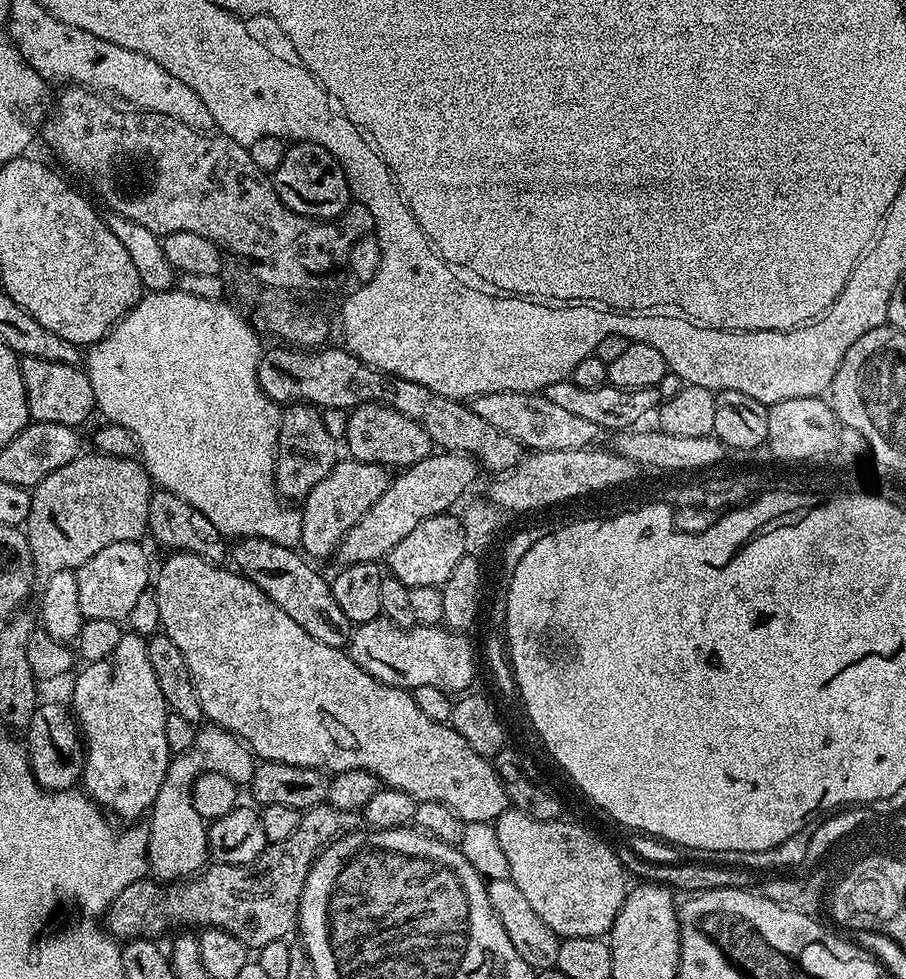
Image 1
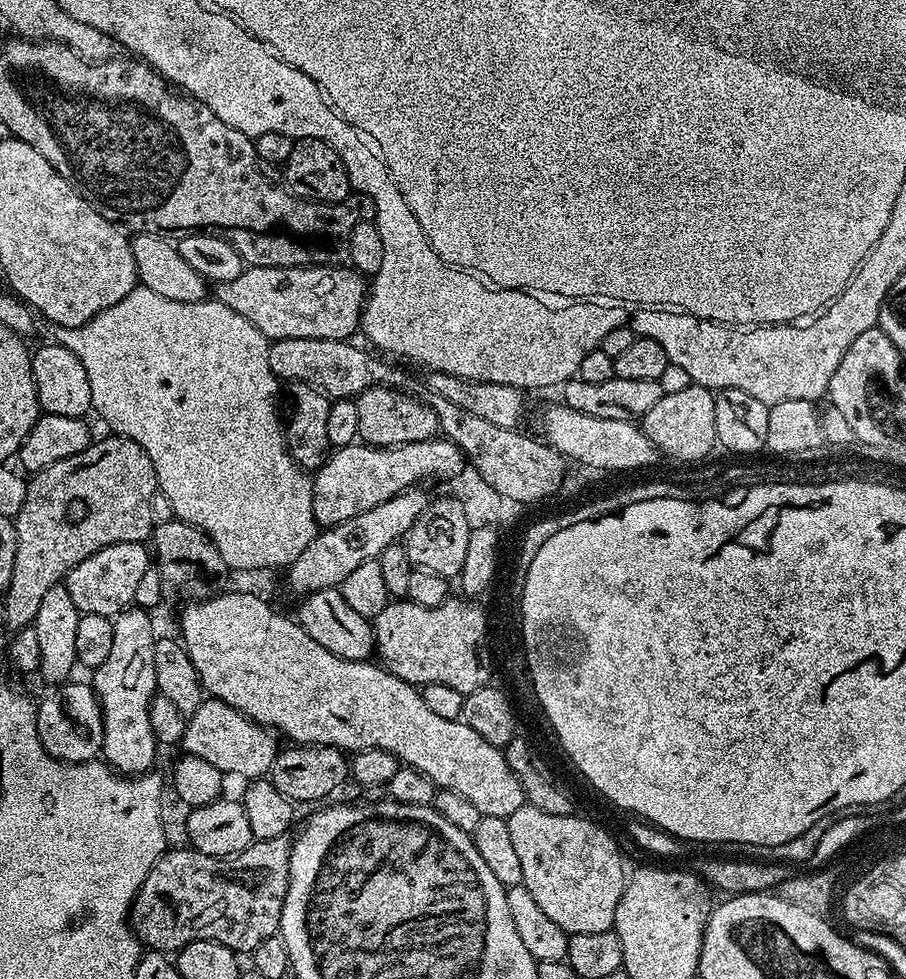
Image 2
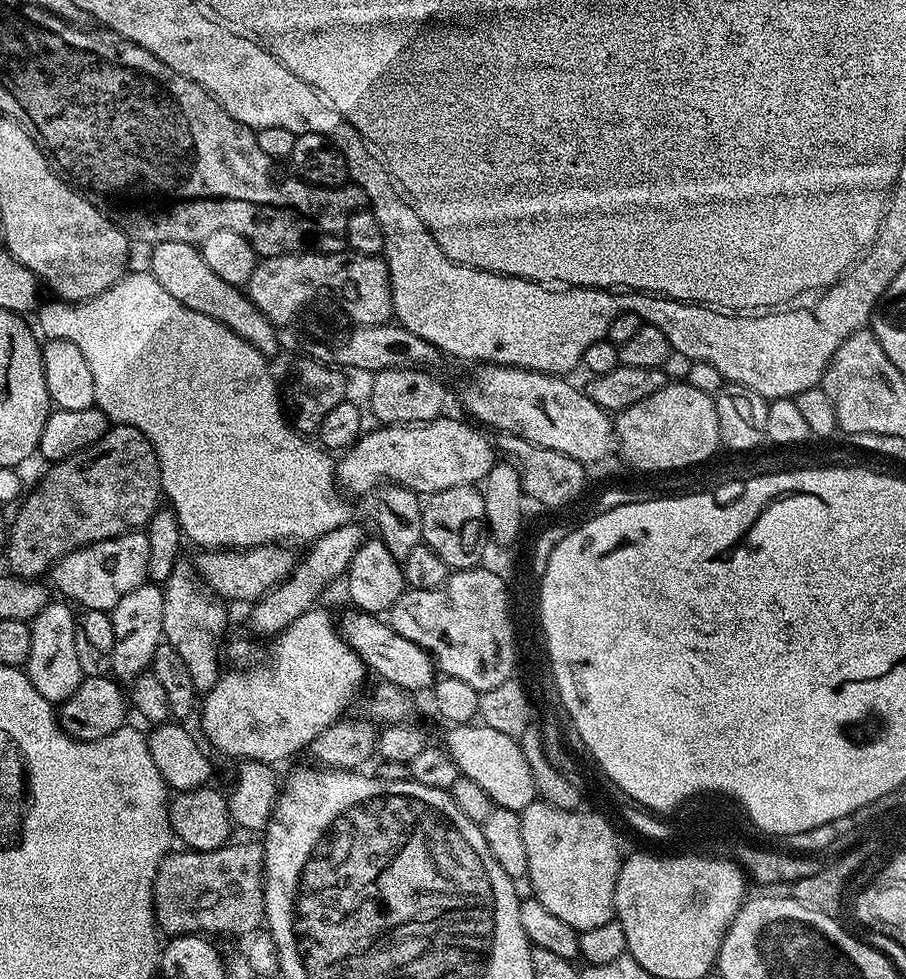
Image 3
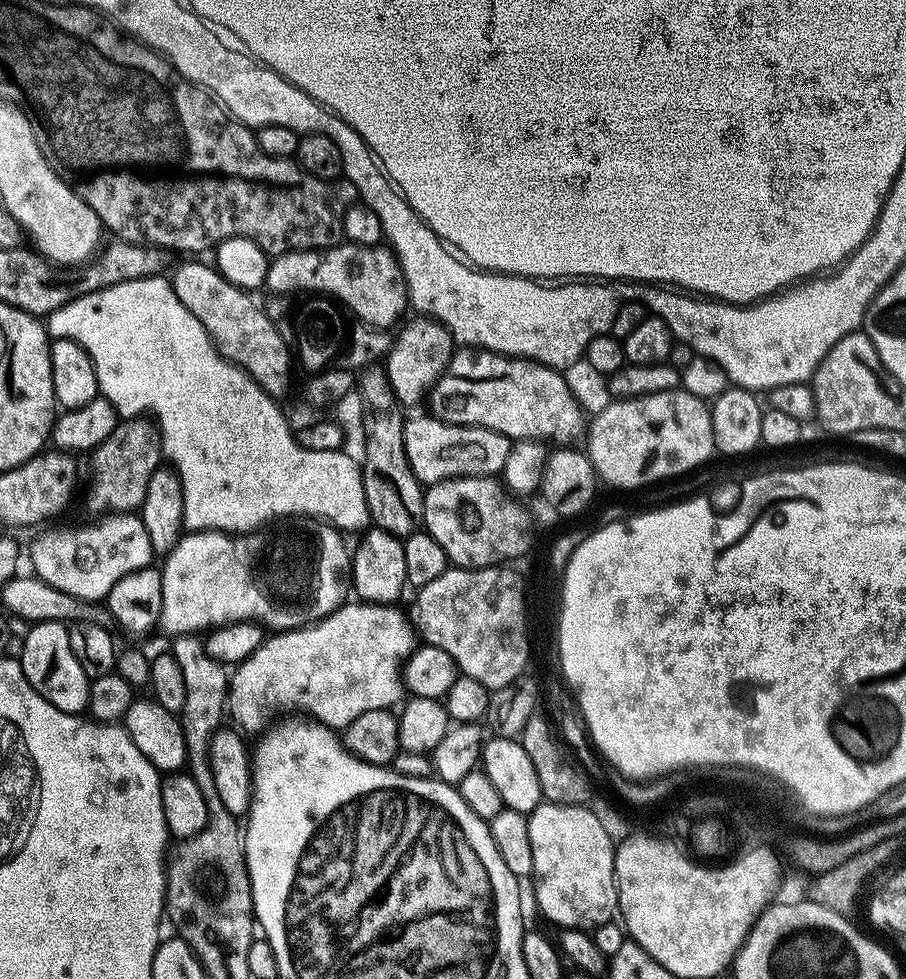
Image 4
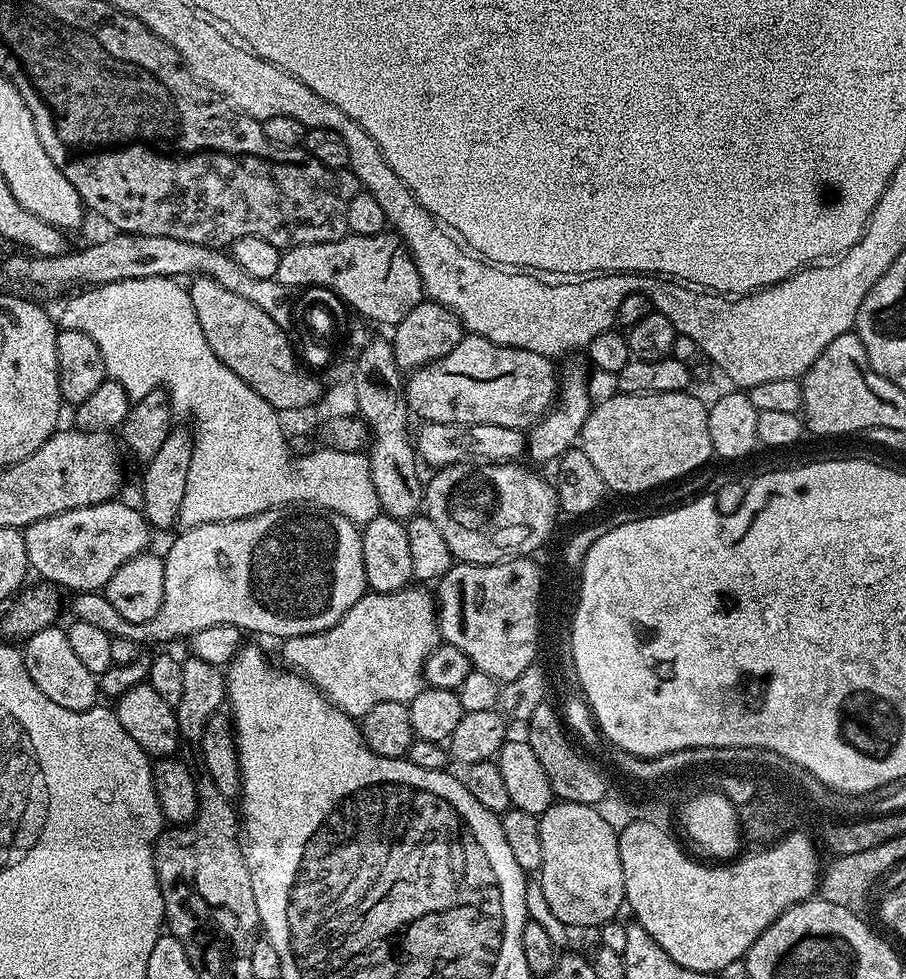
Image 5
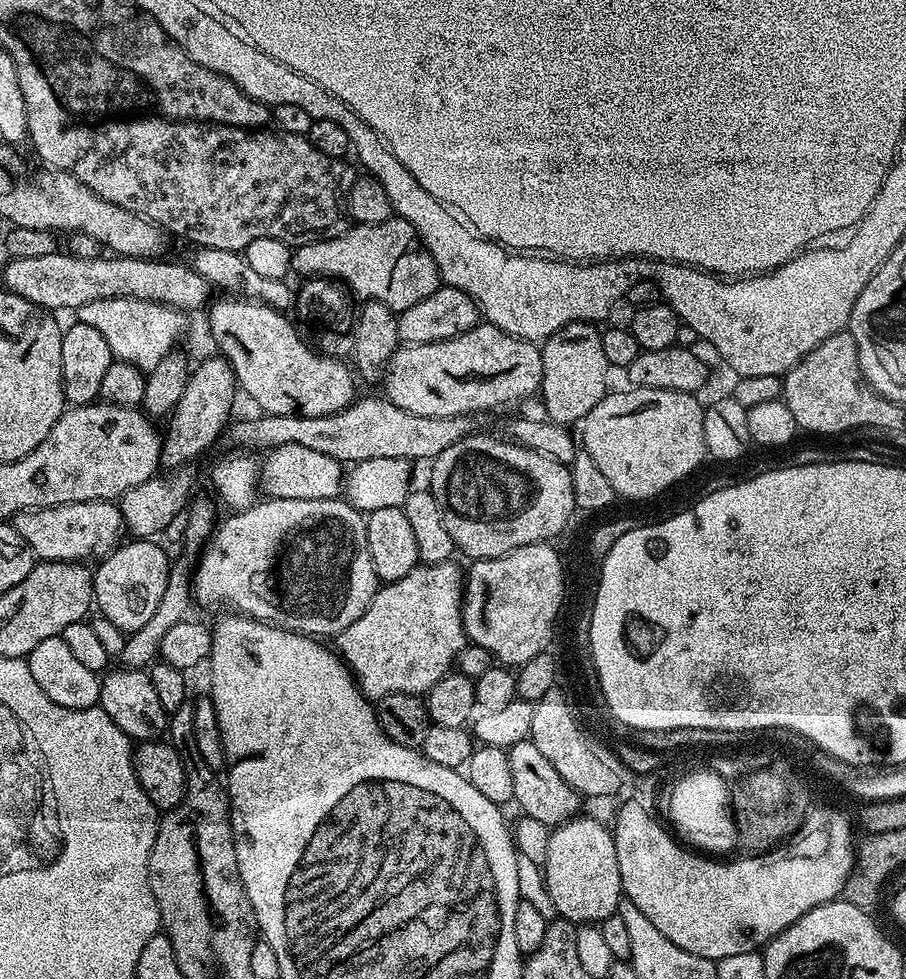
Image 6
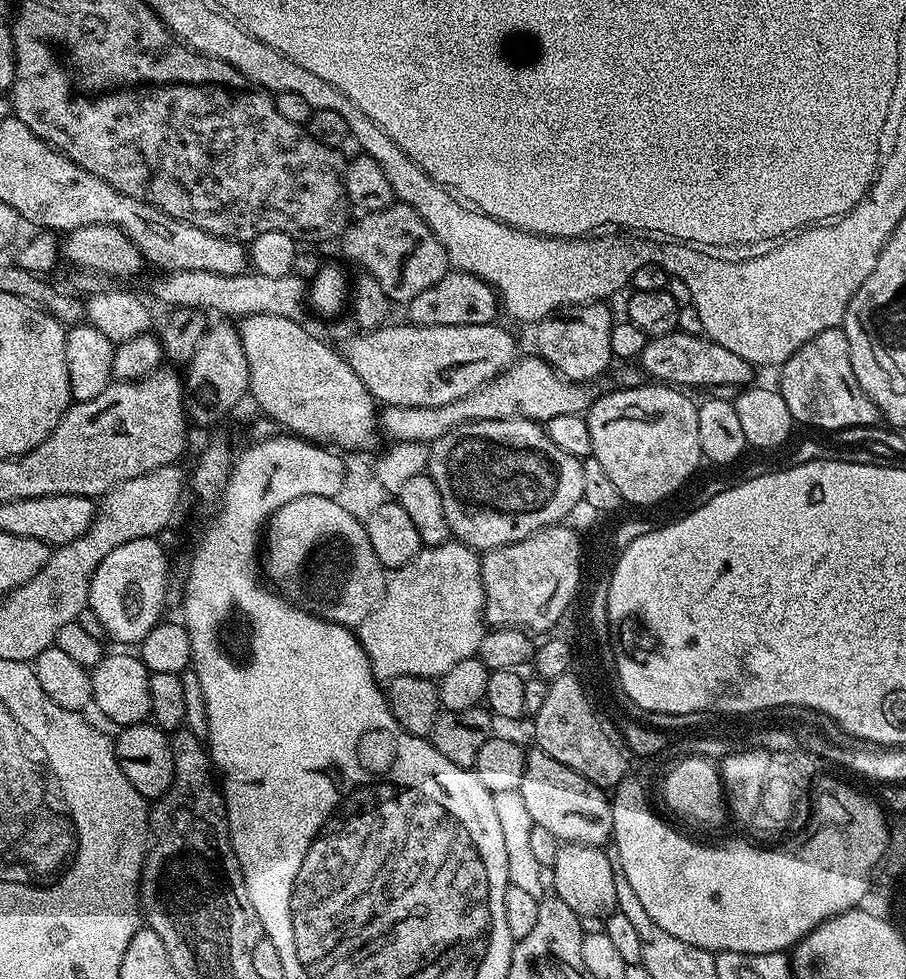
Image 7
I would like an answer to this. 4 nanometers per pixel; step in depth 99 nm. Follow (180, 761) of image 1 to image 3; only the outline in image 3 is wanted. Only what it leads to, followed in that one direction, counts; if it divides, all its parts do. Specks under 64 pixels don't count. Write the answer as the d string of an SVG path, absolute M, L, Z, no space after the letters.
M313 607L311 612L302 614L286 630L271 641L272 657L268 664L253 672L228 672L221 675L220 681L209 692L203 693L198 708L203 739L208 739L209 749L217 748L224 756L233 756L236 762L257 760L263 764L279 765L279 760L288 760L295 752L303 753L322 730L336 723L356 700L356 691L364 684L366 669L362 658L350 647L338 631L337 625L320 609Z

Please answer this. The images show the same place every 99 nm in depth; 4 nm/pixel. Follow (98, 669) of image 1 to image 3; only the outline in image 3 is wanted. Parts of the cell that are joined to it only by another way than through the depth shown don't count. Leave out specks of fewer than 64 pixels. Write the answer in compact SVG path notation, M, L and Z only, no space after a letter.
M145 582L139 584L130 594L126 594L110 613L114 626L114 650L112 651L111 675L120 682L131 682L149 671L154 650L162 642L164 623L164 589L159 584Z

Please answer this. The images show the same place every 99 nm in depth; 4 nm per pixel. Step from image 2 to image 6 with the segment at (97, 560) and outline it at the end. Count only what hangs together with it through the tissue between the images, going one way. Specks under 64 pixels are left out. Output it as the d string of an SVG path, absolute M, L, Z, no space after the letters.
M110 500L70 502L53 508L31 508L28 512L19 512L17 516L12 517L10 523L16 529L16 533L28 543L28 549L31 550L37 561L52 561L54 563L88 562L91 556L103 558L121 543L122 537L120 535L125 535L126 532L119 503Z

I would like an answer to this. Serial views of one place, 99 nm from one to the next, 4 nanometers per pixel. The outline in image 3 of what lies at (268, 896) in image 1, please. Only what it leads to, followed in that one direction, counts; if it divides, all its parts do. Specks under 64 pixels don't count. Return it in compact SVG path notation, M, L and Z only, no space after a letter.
M235 842L214 851L169 851L158 866L153 884L153 908L157 927L168 936L226 934L247 937L261 929L264 919L264 849L261 843Z

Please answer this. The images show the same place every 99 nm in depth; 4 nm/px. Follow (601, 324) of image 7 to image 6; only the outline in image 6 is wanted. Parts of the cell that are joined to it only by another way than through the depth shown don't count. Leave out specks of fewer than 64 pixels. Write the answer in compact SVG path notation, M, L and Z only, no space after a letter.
M579 320L573 324L562 326L553 336L543 341L540 348L542 382L540 383L538 396L539 399L544 399L543 415L556 424L572 426L572 423L575 425L577 422L583 421L584 416L590 414L590 410L594 410L594 406L598 406L600 399L608 395L610 391L610 385L608 385L610 366L606 362L605 352L602 351L600 333L601 329L595 323Z

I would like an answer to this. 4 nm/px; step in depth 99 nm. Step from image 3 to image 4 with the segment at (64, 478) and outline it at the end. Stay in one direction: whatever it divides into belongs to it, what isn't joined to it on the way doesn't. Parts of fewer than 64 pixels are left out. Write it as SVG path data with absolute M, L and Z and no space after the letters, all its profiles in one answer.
M124 418L116 429L90 453L92 473L88 476L88 493L84 504L96 514L135 513L146 498L146 488L162 464L160 429L148 418Z

